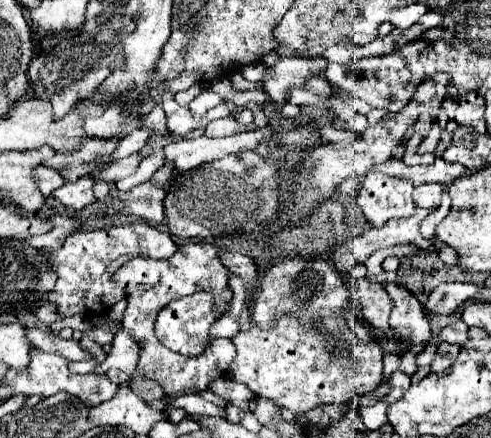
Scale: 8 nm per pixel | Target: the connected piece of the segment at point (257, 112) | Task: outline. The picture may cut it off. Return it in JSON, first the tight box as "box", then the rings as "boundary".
{"box":[244,101,270,128],"boundary":[[[250,101],[244,104],[244,107],[253,112],[253,115],[254,115],[253,122],[258,128],[269,127],[270,124],[269,124],[268,118],[263,113],[262,107],[260,105],[258,105],[256,102]]]}

